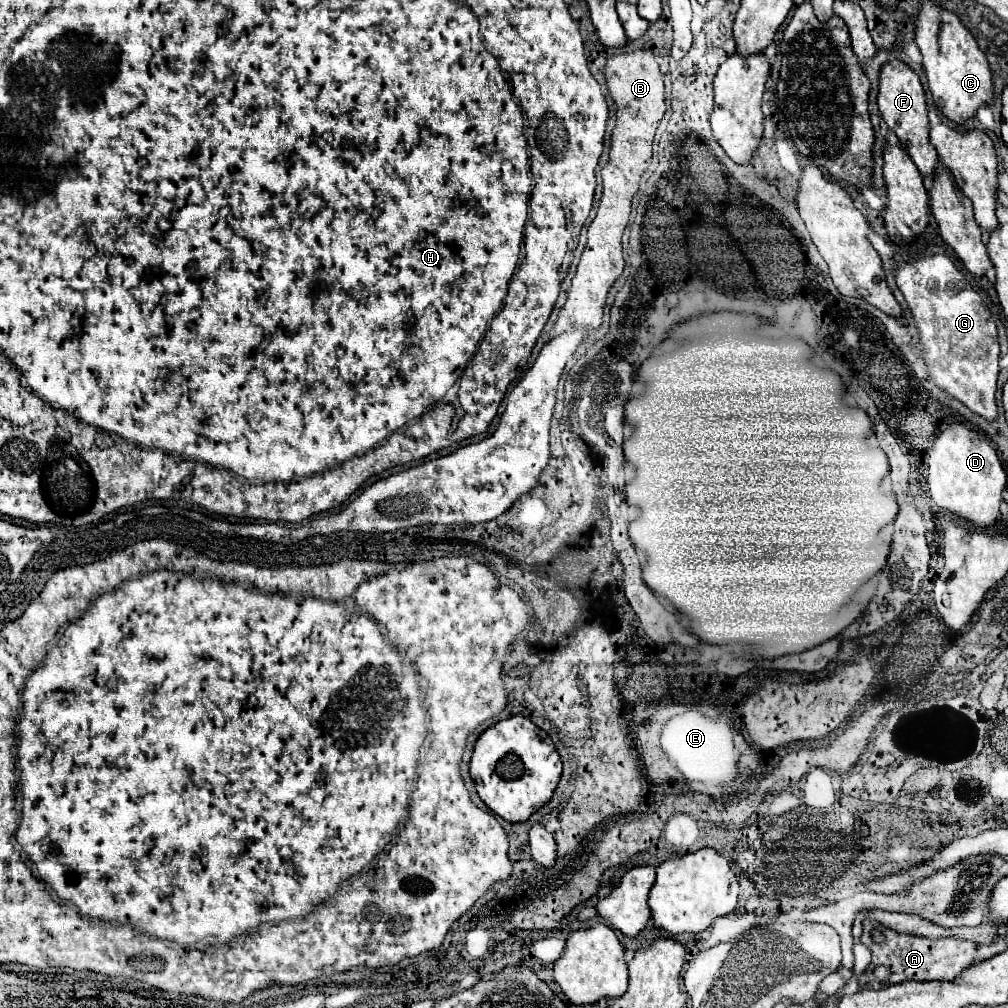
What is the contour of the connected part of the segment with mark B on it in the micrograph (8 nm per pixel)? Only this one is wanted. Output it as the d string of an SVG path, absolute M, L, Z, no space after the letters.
M633 50L611 56L605 66L605 80L609 94L617 106L615 128L611 134L609 160L601 170L603 178L603 196L597 208L595 220L589 224L587 246L581 254L577 272L567 290L567 302L559 310L557 322L549 332L553 340L561 332L573 328L599 328L603 306L611 284L621 276L625 260L621 254L621 236L631 214L631 200L639 188L639 178L651 162L651 142L657 130L657 124L665 112L663 96L663 74L659 70L657 58L651 50Z

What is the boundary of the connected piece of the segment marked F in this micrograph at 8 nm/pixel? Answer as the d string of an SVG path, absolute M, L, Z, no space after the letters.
M891 60L881 66L879 72L879 94L877 94L877 106L887 122L887 126L897 134L901 140L901 146L907 150L915 166L921 174L933 174L937 168L937 152L929 142L929 120L927 120L927 102L925 92L921 88L919 76L901 60Z

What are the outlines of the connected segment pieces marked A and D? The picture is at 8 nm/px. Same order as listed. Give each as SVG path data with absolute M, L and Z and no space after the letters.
M863 920L863 934L861 934L861 944L865 944L871 950L871 964L863 972L867 978L867 984L863 986L865 990L879 990L885 984L879 984L873 980L871 972L877 964L887 964L891 968L891 976L887 984L899 984L903 980L955 980L961 976L961 972L975 962L993 958L993 954L1001 954L1007 950L1007 942L1003 936L997 936L991 944L977 944L971 940L961 940L957 936L947 936L947 938L937 938L937 940L925 940L925 936L909 936L903 932L891 932L891 928L879 928L885 934L885 944L875 944L869 938L869 930L873 928L871 920Z
M957 420L945 422L927 452L927 468L929 496L939 508L967 518L975 526L991 526L999 520L999 502L1007 484L1007 474L1003 474L997 450L985 434L975 432Z

